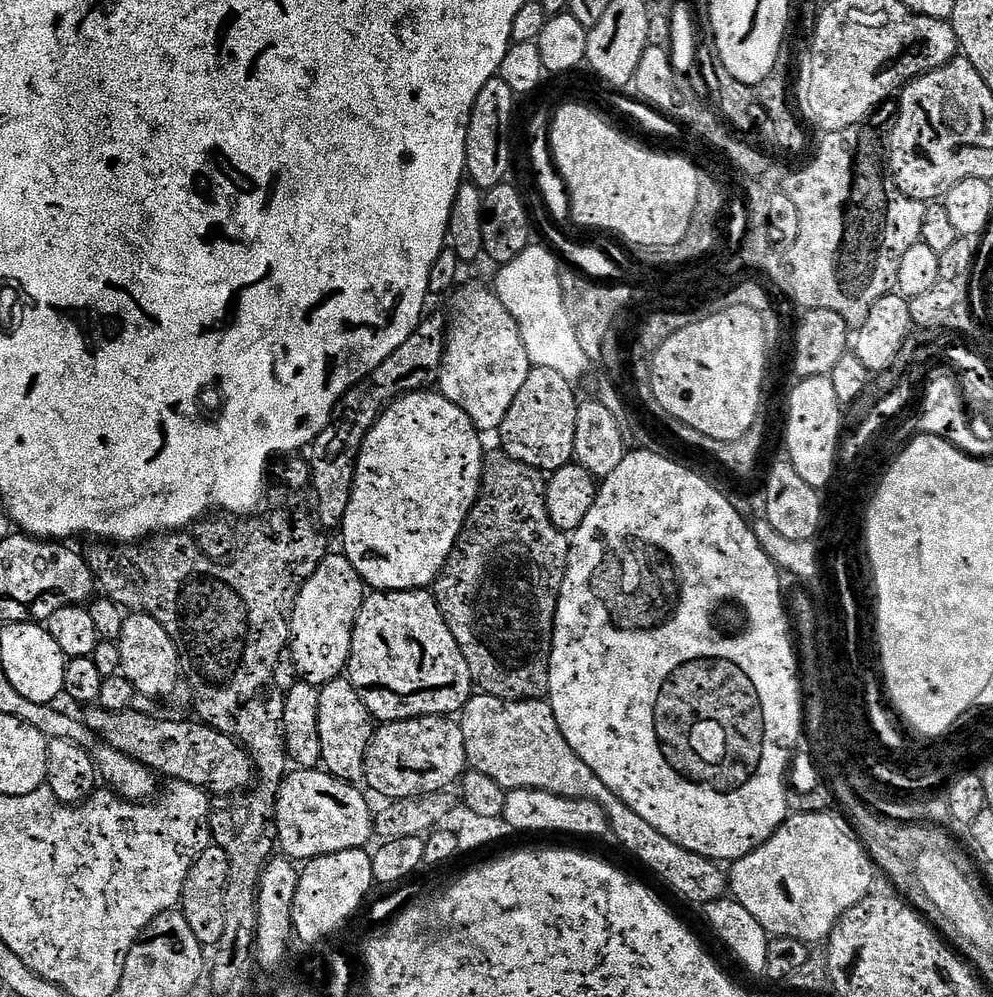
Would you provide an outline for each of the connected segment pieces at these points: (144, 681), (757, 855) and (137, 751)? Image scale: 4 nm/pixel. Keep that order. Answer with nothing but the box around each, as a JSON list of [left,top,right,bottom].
[[118,611,182,696],[731,810,874,946],[82,706,254,796]]

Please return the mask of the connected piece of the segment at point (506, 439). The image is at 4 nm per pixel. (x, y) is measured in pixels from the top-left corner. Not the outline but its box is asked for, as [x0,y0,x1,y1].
[498,367,578,474]

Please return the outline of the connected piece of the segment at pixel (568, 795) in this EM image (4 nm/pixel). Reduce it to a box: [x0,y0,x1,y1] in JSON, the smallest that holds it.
[458,694,726,906]

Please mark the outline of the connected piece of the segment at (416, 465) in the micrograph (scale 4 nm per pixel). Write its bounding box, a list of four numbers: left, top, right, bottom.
[342,390,484,592]

